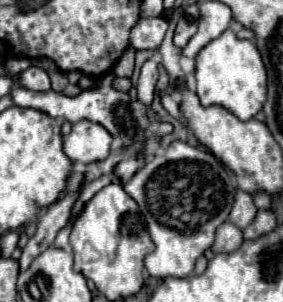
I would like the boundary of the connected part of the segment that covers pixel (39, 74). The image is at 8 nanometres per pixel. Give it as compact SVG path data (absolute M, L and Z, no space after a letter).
M31 66L25 72L21 72L19 84L23 88L29 88L29 90L43 90L43 92L51 90L51 82L49 82L47 72L41 70L41 68L37 68L37 66Z

